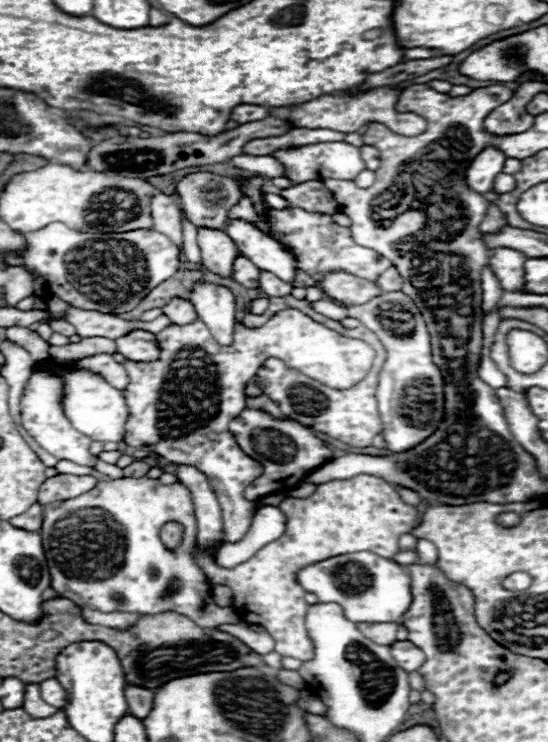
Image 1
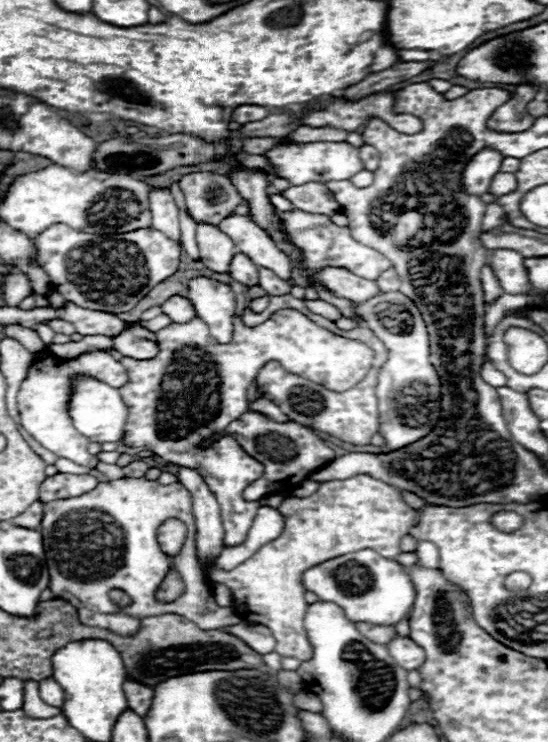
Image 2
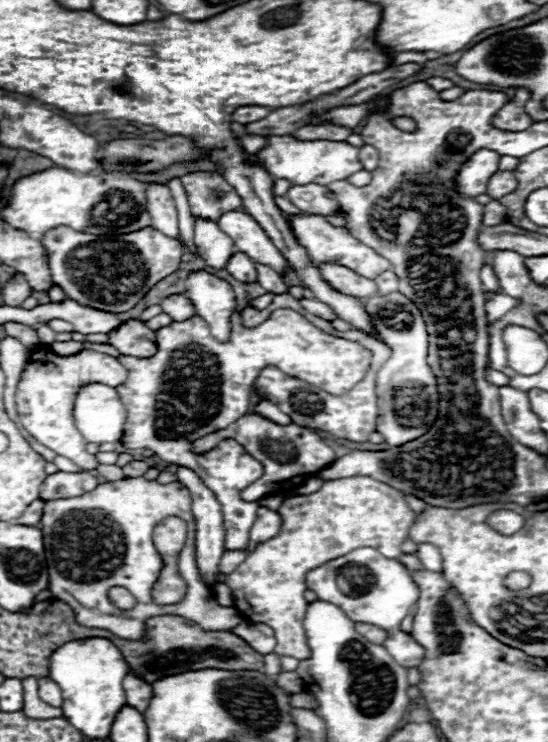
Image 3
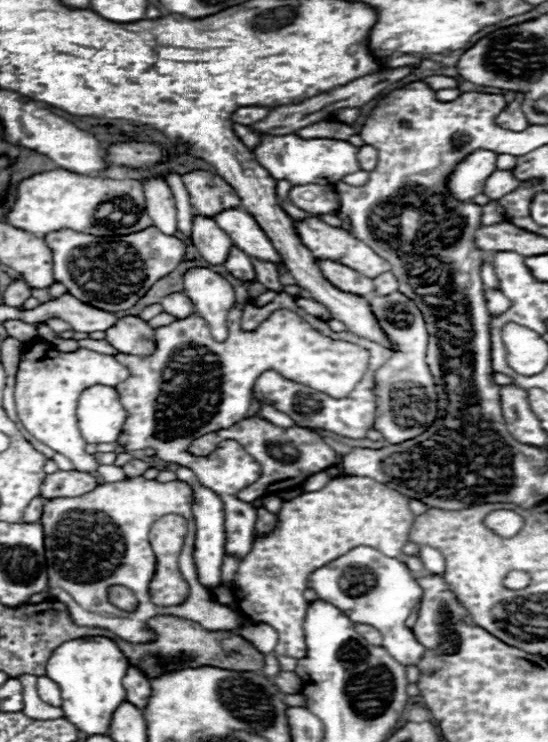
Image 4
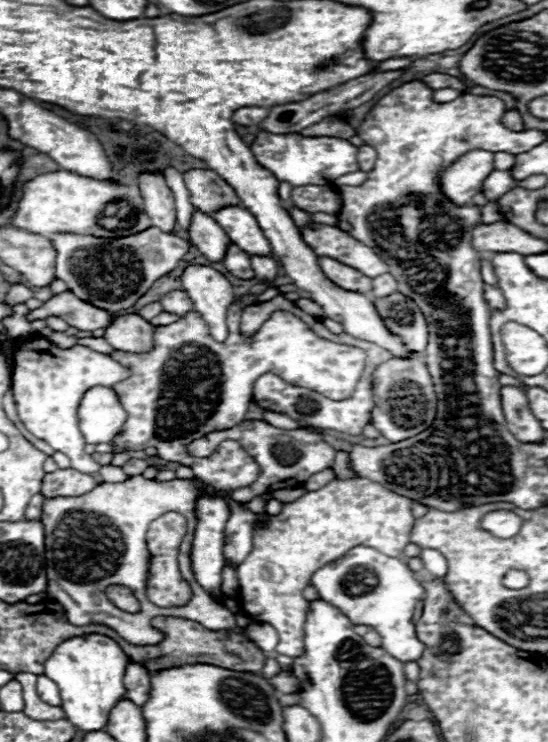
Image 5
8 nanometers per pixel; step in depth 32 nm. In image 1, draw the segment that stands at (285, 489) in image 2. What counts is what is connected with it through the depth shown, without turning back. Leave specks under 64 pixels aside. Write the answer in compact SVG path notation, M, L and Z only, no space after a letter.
M244 408L244 412L230 422L228 430L242 452L260 462L264 468L262 476L244 488L246 500L258 500L272 492L290 492L310 470L334 458L332 450L302 424L296 424L294 420L276 420L258 408Z

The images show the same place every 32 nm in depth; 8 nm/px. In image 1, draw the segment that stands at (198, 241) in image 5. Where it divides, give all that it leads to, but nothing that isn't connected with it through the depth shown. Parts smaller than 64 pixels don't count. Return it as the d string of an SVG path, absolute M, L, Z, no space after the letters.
M198 230L202 264L222 278L232 278L232 264L240 256L234 240L222 230Z

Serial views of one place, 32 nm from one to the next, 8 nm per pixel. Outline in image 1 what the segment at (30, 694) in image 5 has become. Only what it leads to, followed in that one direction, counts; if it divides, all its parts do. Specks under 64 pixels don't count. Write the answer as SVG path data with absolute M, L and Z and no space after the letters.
M28 684L28 686L26 686L26 698L24 698L24 706L22 706L22 708L24 708L30 716L34 716L34 718L38 718L38 716L46 718L46 716L50 716L50 714L56 712L56 708L52 708L50 704L46 704L46 702L42 700L38 684Z

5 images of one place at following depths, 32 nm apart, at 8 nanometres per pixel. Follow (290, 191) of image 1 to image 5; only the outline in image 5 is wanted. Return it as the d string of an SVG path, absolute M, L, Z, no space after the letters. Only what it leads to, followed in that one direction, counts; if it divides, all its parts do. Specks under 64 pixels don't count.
M306 185L292 188L290 200L296 208L304 212L326 212L326 214L338 214L340 210L340 198L338 192L329 185Z

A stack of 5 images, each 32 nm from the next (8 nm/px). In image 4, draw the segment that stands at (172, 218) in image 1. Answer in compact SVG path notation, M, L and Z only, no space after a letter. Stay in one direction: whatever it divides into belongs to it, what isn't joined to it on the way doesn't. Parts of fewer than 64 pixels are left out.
M146 180L144 182L146 196L146 212L152 218L152 226L168 236L176 236L176 206L172 200L172 192L164 180Z

